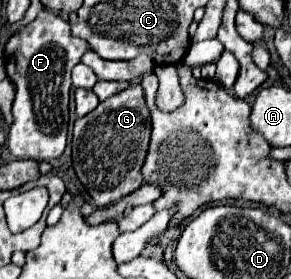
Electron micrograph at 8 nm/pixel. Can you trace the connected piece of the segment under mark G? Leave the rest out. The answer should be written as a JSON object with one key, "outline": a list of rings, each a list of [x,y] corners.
{"outline":[[[131,84],[123,92],[103,100],[93,112],[75,120],[73,126],[73,168],[97,208],[115,204],[141,186],[141,164],[151,136],[151,118],[145,108],[143,88]]]}

